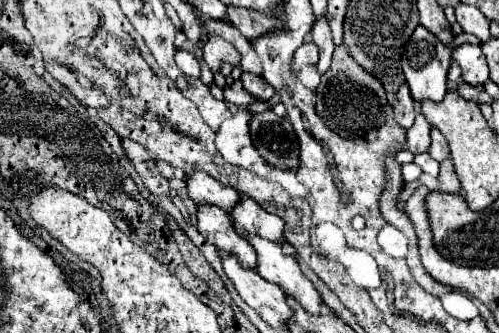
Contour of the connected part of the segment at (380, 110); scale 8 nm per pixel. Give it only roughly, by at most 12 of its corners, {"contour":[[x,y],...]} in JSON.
{"contour":[[343,45],[317,89],[317,115],[345,139],[385,123],[383,85]]}

